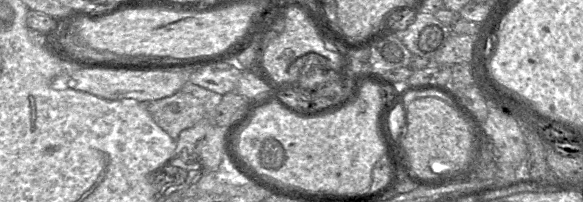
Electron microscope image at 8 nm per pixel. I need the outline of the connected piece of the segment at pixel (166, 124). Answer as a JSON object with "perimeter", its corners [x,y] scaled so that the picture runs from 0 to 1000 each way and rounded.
{"perimeter":[[[314,450],[247,515],[266,609],[300,698],[314,644],[353,579],[348,500]]]}

